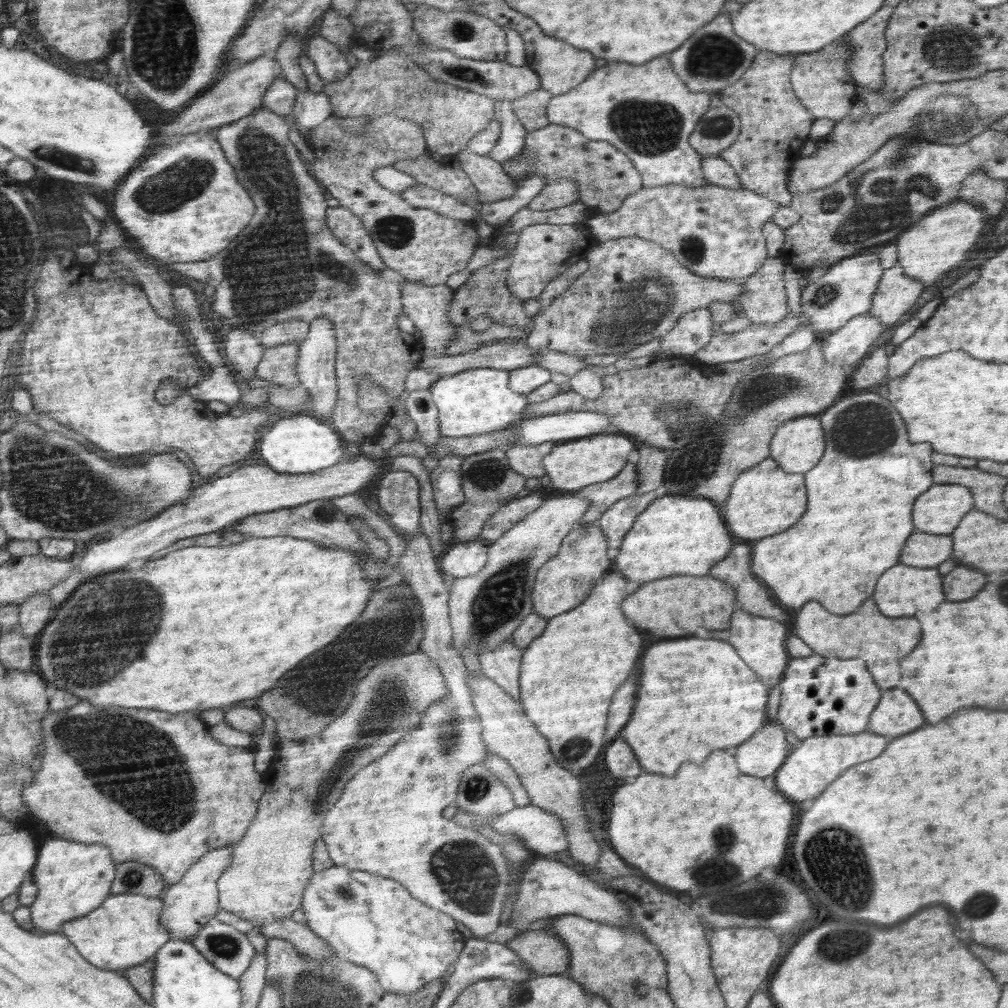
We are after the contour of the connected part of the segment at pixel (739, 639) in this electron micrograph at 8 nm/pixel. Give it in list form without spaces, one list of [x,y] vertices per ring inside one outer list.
[[[739,609],[735,610],[733,616],[732,626],[716,636],[720,636],[720,640],[728,640],[728,644],[735,645],[742,659],[759,673],[760,680],[771,689],[783,679],[783,672],[788,668],[791,659],[785,647],[786,626],[776,619],[756,616]]]

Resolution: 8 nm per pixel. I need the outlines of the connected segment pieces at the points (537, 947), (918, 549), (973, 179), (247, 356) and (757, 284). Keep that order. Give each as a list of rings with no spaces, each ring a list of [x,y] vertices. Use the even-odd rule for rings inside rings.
[[[524,930],[505,943],[536,977],[565,974],[570,968],[571,951],[554,932]]]
[[[918,532],[906,540],[900,562],[910,567],[934,568],[951,556],[952,545],[950,535]]]
[[[978,168],[964,180],[958,196],[979,206],[989,218],[1006,211],[1007,185],[1004,179],[987,176],[983,168]]]
[[[233,327],[226,334],[221,349],[230,369],[243,380],[254,378],[256,368],[266,352],[256,332],[236,330]]]
[[[779,256],[767,257],[766,262],[754,275],[741,282],[744,291],[732,304],[750,322],[776,324],[791,312],[786,304],[784,289],[785,265]]]

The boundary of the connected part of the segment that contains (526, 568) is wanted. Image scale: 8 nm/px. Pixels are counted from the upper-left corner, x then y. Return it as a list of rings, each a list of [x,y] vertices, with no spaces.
[[[552,495],[538,510],[527,515],[506,534],[489,545],[490,558],[482,571],[475,575],[455,579],[451,586],[451,623],[455,629],[453,647],[457,651],[470,648],[474,655],[482,655],[484,651],[494,651],[508,639],[513,640],[514,632],[522,621],[534,610],[534,588],[538,569],[548,562],[561,547],[564,537],[579,526],[591,504],[586,498],[578,495]]]

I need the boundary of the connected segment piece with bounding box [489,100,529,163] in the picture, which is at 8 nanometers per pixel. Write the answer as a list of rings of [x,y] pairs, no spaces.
[[[510,100],[495,101],[495,119],[502,124],[501,135],[489,157],[499,163],[518,154],[525,146],[525,136],[529,130],[518,120],[511,107]]]

